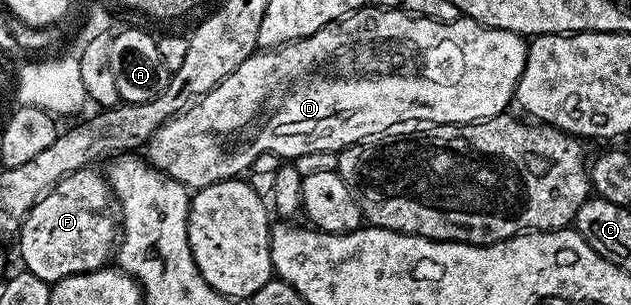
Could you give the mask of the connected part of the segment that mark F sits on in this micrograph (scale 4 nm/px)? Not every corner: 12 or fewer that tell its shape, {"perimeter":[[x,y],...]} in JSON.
{"perimeter":[[97,167],[21,221],[21,267],[46,284],[107,267],[120,236]]}

